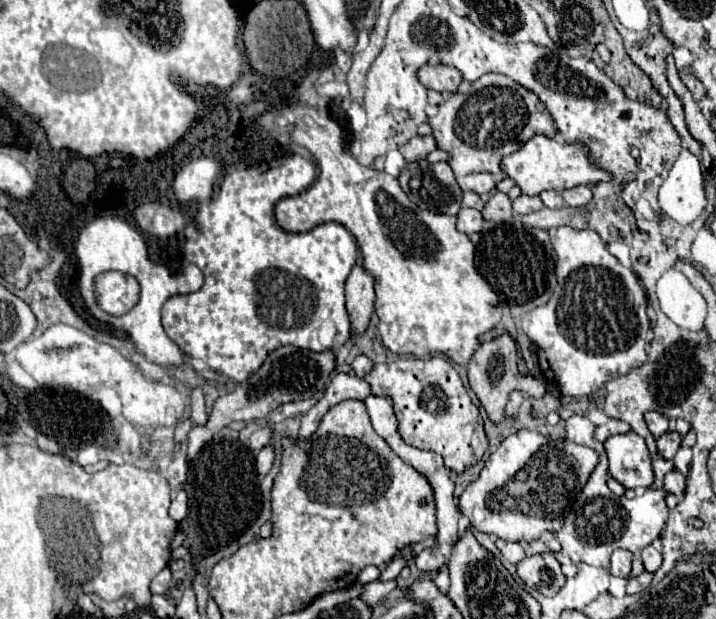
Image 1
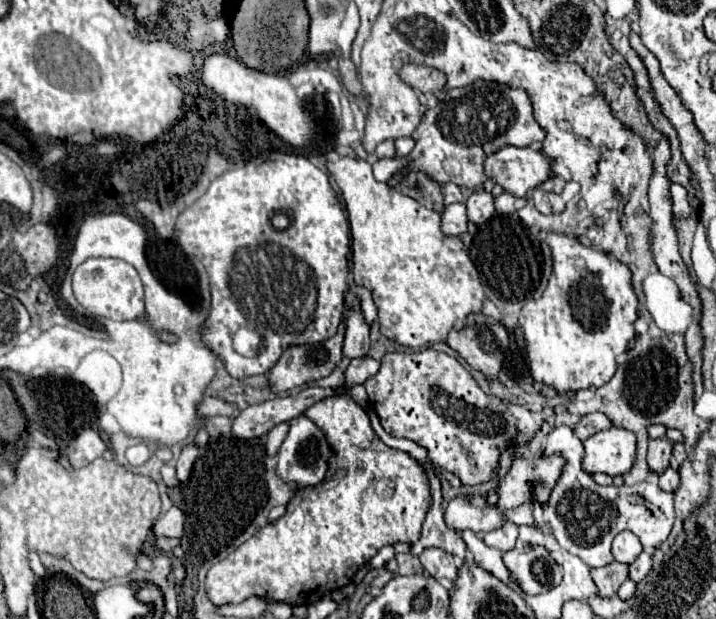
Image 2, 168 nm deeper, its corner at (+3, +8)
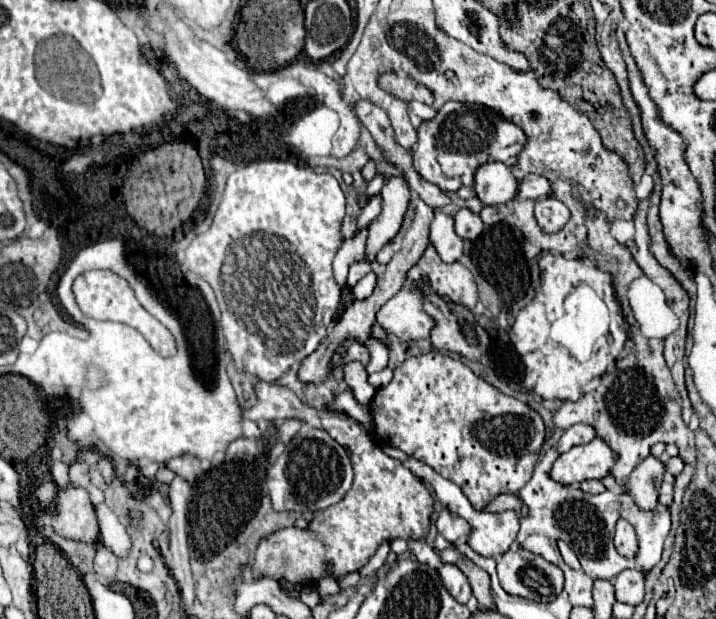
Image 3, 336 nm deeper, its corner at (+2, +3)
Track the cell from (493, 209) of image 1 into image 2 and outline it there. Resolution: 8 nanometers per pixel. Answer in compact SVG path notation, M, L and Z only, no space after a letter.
M481 188L475 190L467 198L465 206L467 206L467 220L473 222L473 224L487 222L493 216L493 212L495 212L495 208L493 208L493 196L489 192L481 190Z

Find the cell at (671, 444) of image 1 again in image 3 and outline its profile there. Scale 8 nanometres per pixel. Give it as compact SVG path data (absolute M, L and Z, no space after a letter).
M648 455L628 477L628 493L634 497L640 509L656 509L658 507L658 491L664 479L664 463Z

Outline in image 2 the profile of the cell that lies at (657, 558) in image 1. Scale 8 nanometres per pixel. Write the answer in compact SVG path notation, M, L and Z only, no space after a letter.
M641 552L633 564L629 564L629 580L633 582L641 582L651 570L651 556Z

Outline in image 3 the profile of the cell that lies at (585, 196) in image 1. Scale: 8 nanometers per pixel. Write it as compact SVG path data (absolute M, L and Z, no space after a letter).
M524 175L520 179L518 195L522 199L538 199L552 193L552 183L542 175Z

